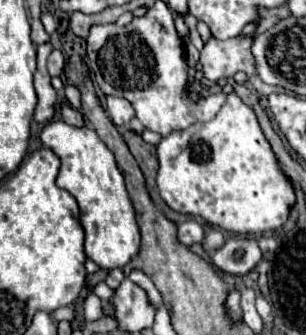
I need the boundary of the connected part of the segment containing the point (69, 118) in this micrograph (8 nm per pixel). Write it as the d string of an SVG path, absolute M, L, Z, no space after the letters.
M63 104L61 106L61 114L63 114L63 120L67 122L67 124L71 124L71 126L85 126L85 120L83 120L83 116L81 116L81 112L79 110L75 110L75 108L71 108L69 104Z

